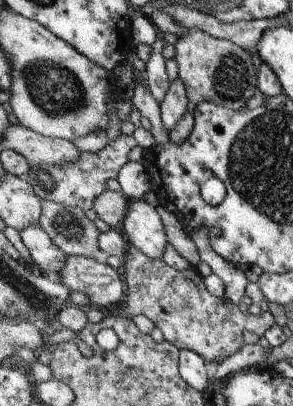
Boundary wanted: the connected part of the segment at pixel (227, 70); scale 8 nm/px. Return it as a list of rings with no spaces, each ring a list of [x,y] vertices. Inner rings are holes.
[[[190,29],[178,38],[175,58],[187,97],[195,105],[202,101],[239,111],[258,89],[258,68],[253,57],[232,41],[217,39],[201,30]]]

